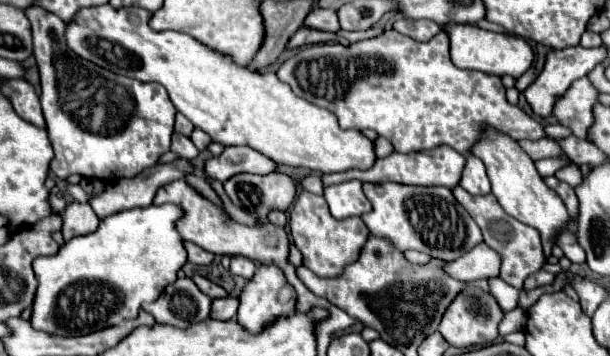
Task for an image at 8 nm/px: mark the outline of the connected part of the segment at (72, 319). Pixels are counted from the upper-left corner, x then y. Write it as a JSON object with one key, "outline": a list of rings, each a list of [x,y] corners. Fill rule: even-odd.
{"outline":[[[149,205],[143,209],[129,209],[107,219],[101,219],[97,231],[67,241],[57,255],[37,257],[33,271],[39,281],[31,325],[39,331],[53,335],[87,335],[121,321],[135,319],[143,303],[155,301],[167,285],[177,279],[177,271],[187,263],[187,251],[183,239],[175,229],[175,223],[183,217],[183,209],[177,205]]]}

